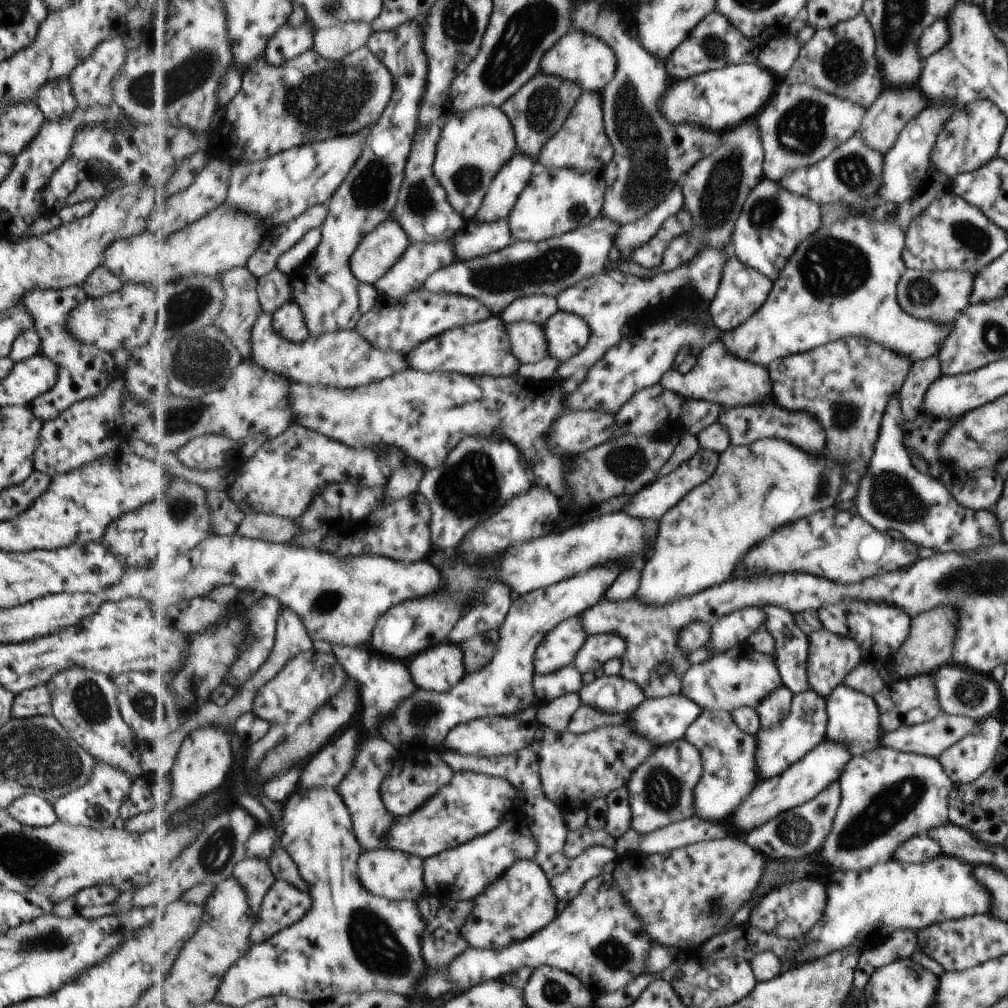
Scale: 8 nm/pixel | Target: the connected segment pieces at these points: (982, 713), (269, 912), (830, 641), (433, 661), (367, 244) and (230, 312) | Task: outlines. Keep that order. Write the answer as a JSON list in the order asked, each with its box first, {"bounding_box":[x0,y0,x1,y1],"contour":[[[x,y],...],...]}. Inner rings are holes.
[{"bounding_box":[933,664,1001,723],"contour":[[[955,664],[940,666],[933,674],[934,687],[938,698],[940,710],[948,715],[959,715],[972,718],[975,723],[995,716],[995,712],[1001,706],[1001,692],[999,687],[989,676],[981,676],[981,673],[971,672],[967,667]]]},{"bounding_box":[252,879,312,944],"contour":[[[277,879],[265,895],[260,915],[252,928],[253,944],[273,938],[278,932],[300,921],[312,909],[309,892],[299,890],[287,880]]]},{"bounding_box":[809,628,861,698],"contour":[[[823,628],[809,637],[810,683],[813,690],[825,698],[840,684],[847,671],[861,661],[861,646],[853,639],[834,635]]]},{"bounding_box":[410,642,467,692],"contour":[[[451,642],[435,645],[411,662],[410,671],[419,688],[447,692],[467,674],[463,649]]]},{"bounding_box":[351,218,411,284],"contour":[[[391,218],[379,225],[373,232],[361,241],[359,248],[355,251],[351,259],[352,270],[354,275],[361,283],[375,284],[377,280],[381,280],[395,265],[398,264],[402,256],[406,253],[411,240],[407,231],[402,227],[402,224]]]},{"bounding_box":[214,267,264,363],"contour":[[[239,267],[222,274],[219,280],[225,287],[226,297],[224,300],[224,309],[215,319],[214,324],[235,343],[235,346],[241,351],[243,362],[251,363],[252,332],[255,323],[264,312],[258,295],[258,278],[248,267]]]}]

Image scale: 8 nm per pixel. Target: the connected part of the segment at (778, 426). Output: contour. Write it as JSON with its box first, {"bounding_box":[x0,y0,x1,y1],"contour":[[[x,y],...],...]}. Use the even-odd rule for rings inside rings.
{"bounding_box":[719,406,825,458],"contour":[[[767,406],[767,408],[735,407],[734,409],[723,409],[719,417],[727,428],[729,428],[733,445],[747,446],[761,440],[761,438],[783,438],[787,442],[795,442],[795,446],[803,446],[803,450],[811,450],[815,458],[819,454],[825,456],[823,446],[823,430],[815,418],[809,414],[793,414],[779,406]]]}

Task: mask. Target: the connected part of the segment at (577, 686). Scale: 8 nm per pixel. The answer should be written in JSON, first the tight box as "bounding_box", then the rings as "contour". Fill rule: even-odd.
{"bounding_box":[534,665,585,703],"contour":[[[574,665],[548,675],[536,673],[534,676],[534,689],[540,703],[553,702],[569,693],[579,693],[585,686],[581,672]]]}

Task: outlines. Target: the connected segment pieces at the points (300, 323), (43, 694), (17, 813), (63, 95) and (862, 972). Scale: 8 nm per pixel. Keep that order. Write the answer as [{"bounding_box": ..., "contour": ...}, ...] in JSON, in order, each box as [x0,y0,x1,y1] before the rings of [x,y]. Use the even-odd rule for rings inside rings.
[{"bounding_box":[273,302,311,343],"contour":[[[297,302],[285,303],[273,316],[274,330],[283,338],[304,343],[311,336],[302,308]]]},{"bounding_box":[11,685,51,719],"contour":[[[45,685],[24,690],[12,698],[11,717],[28,719],[34,716],[49,715],[51,710],[50,692]]]},{"bounding_box":[6,794,58,827],"contour":[[[32,794],[16,798],[6,811],[11,818],[28,827],[48,827],[58,820],[52,804],[43,797]]]},{"bounding_box":[35,79,77,121],"contour":[[[58,79],[57,81],[45,83],[35,94],[37,108],[41,111],[45,121],[67,120],[65,117],[70,115],[77,107],[67,79]]]},{"bounding_box":[853,929,917,991],"contour":[[[911,929],[895,930],[895,934],[890,936],[891,938],[886,938],[873,949],[861,950],[853,976],[855,989],[863,991],[865,983],[876,968],[889,964],[897,958],[907,958],[917,950],[916,934]]]}]

